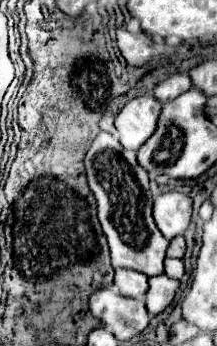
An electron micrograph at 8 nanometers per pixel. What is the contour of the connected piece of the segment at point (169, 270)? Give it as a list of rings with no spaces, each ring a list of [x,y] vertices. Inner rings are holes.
[[[165,259],[165,273],[169,277],[181,279],[183,277],[183,261],[181,259]]]

